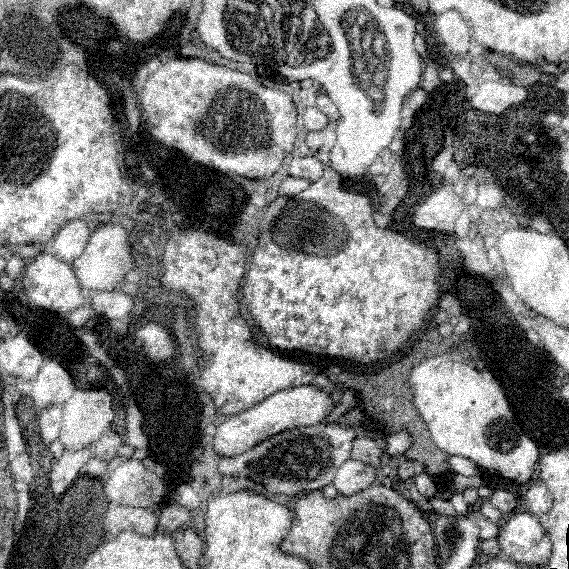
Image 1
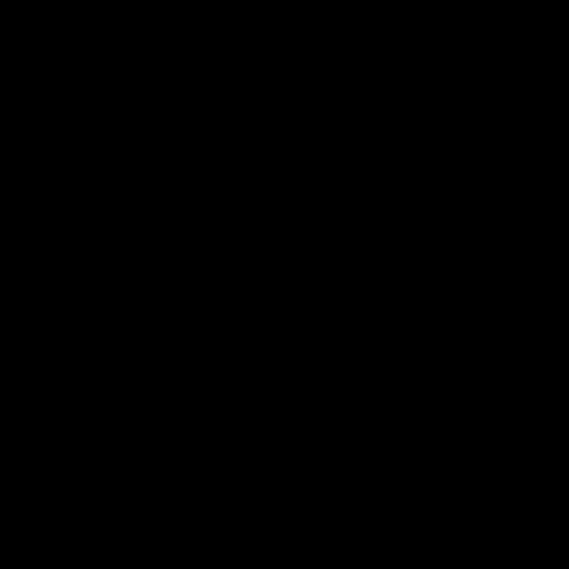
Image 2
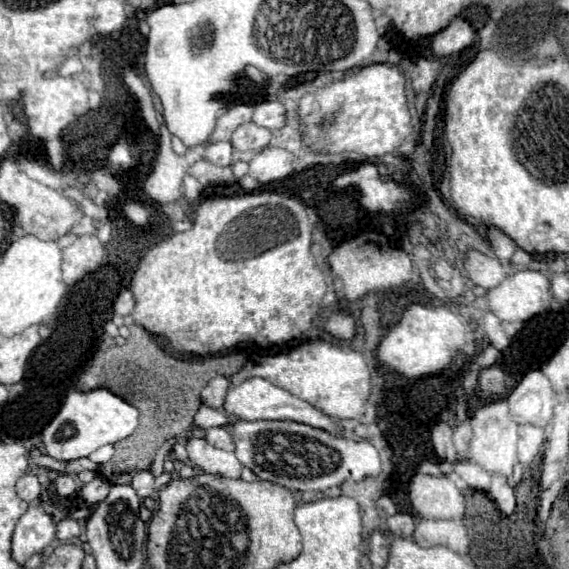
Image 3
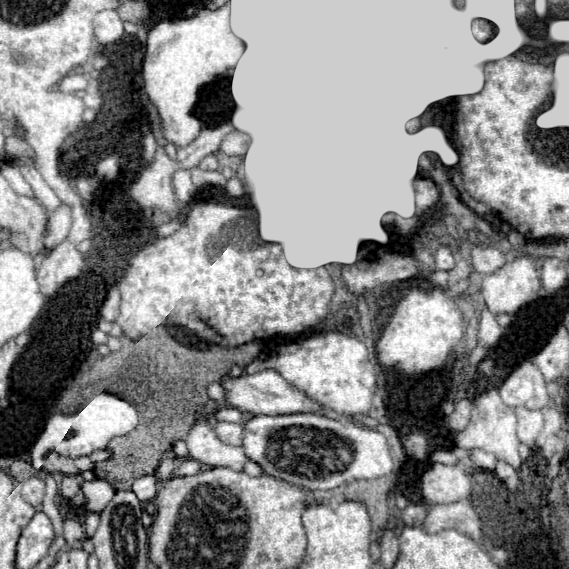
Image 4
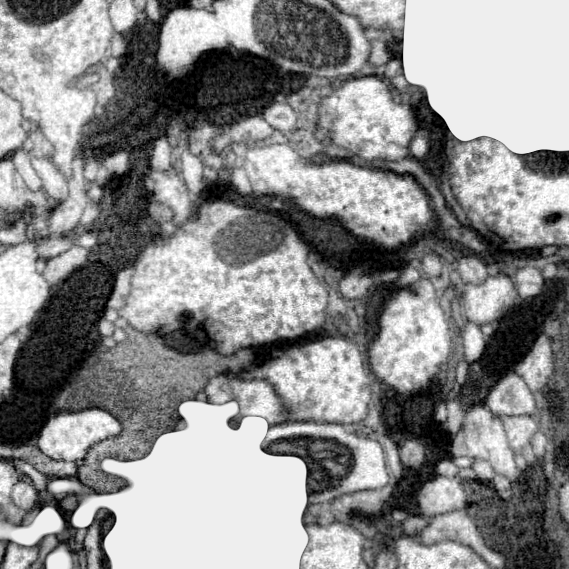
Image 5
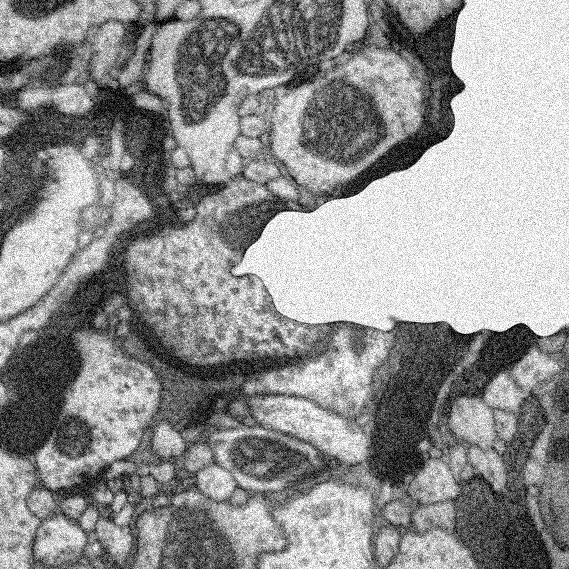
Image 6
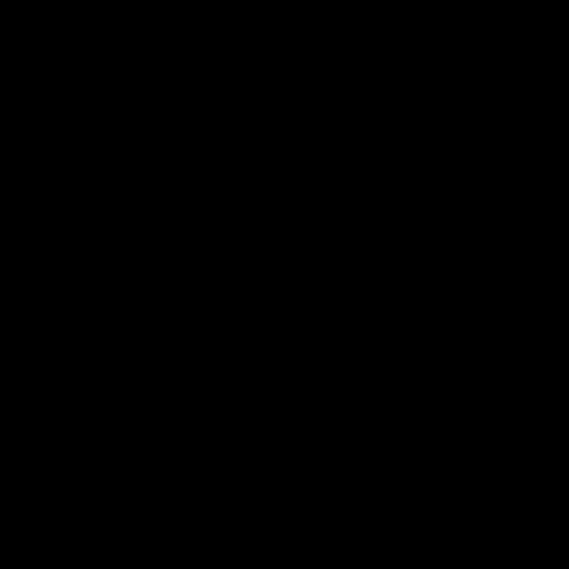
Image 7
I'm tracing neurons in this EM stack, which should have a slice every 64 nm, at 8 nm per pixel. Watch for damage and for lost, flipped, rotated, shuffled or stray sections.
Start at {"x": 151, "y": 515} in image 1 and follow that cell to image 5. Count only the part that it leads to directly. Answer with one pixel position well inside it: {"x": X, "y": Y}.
{"x": 458, "y": 526}

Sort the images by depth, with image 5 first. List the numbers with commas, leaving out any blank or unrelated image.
5, 4, 3, 1, 6

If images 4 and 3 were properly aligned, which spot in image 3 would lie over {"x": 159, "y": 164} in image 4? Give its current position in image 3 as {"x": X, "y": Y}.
{"x": 169, "y": 158}

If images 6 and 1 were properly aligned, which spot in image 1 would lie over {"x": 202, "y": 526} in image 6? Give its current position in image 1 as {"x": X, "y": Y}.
{"x": 365, "y": 525}

